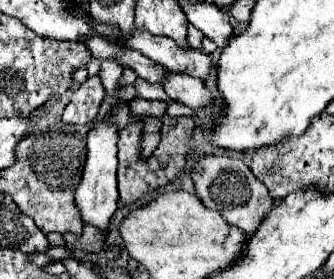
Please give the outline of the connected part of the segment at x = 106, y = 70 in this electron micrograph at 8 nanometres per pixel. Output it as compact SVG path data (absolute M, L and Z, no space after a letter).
M101 61L101 69L97 75L103 81L107 95L119 93L119 79L123 75L123 67L119 65L119 61Z

